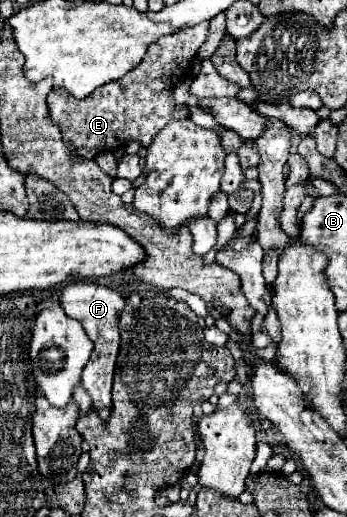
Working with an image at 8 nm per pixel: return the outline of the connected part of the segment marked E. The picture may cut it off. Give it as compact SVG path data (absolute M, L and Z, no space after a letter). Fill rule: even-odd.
M209 21L199 25L179 29L177 33L165 35L153 45L149 45L141 65L131 69L119 81L109 81L109 85L101 85L85 99L75 99L63 91L51 91L47 97L51 121L61 129L63 141L75 147L73 159L85 161L93 159L101 151L117 149L125 143L139 141L149 147L153 137L171 123L173 119L187 119L189 111L185 105L173 107L171 89L187 73L191 59L197 55L197 49L205 43L209 35Z

